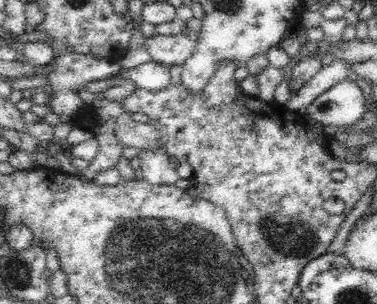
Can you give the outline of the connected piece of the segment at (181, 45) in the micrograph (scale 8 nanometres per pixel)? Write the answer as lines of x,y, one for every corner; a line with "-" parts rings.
155,33
146,38
146,51
152,61
172,67
183,65
196,51
196,39
182,33
176,35
162,35

